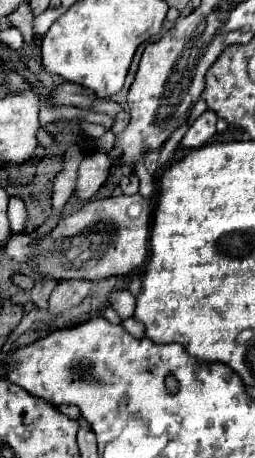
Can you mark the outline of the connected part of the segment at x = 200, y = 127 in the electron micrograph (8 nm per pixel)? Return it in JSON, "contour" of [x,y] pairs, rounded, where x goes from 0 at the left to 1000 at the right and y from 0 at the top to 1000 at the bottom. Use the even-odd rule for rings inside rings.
{"contour":[[[804,242],[725,290],[718,308],[710,308],[710,330],[749,330],[749,325],[780,325],[796,321],[835,295],[843,295],[843,269],[851,269],[851,251],[835,242]]]}

